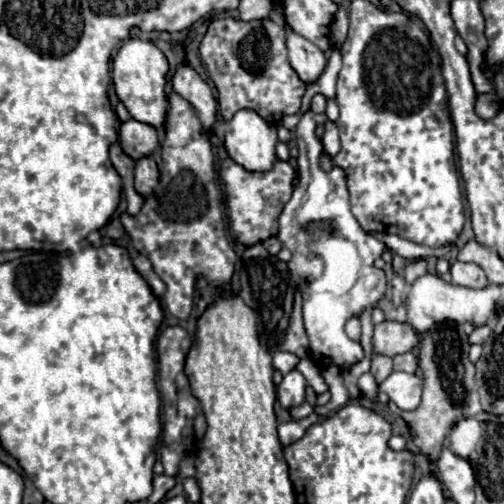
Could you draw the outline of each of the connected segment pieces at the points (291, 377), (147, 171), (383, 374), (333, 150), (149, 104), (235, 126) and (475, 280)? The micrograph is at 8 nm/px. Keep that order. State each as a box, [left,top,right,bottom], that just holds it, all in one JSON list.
[[278,371,306,409],[136,157,158,195],[370,355,392,383],[322,125,340,155],[112,37,168,127],[226,109,278,171],[450,261,488,289]]

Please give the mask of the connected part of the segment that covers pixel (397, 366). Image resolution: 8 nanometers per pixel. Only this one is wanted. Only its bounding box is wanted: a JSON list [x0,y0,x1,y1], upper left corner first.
[394,353,418,373]

